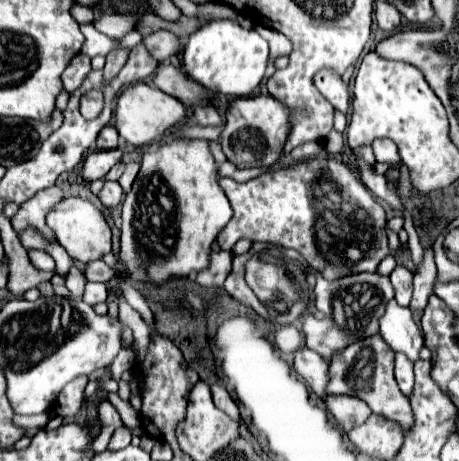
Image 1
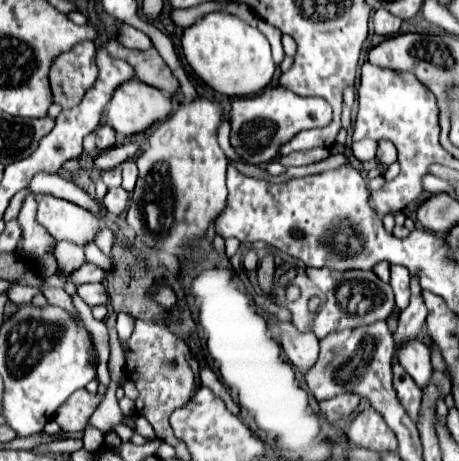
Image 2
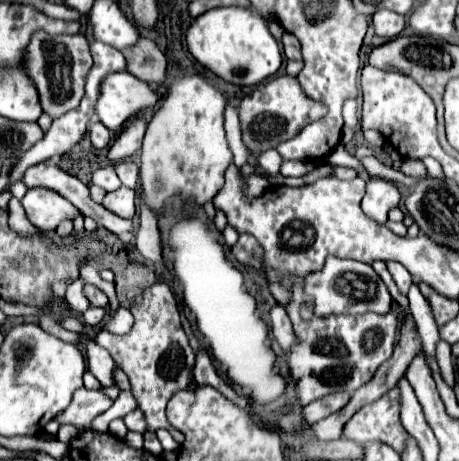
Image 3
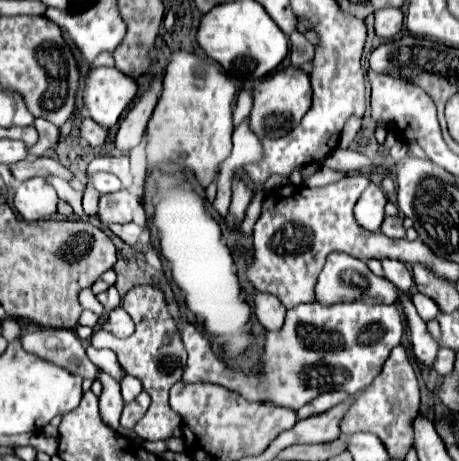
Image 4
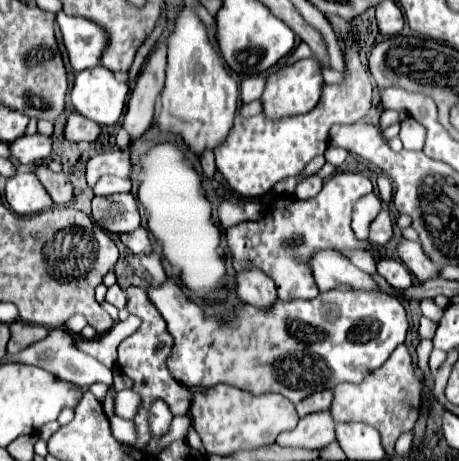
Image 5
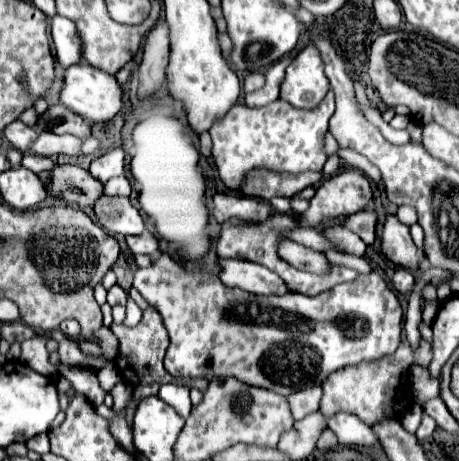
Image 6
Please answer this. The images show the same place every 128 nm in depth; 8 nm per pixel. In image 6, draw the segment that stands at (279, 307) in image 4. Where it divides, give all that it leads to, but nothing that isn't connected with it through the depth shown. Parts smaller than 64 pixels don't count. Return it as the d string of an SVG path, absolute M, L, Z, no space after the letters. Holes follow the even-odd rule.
M218 258L220 280L230 288L244 288L256 294L284 294L288 292L284 280L262 264L240 258Z

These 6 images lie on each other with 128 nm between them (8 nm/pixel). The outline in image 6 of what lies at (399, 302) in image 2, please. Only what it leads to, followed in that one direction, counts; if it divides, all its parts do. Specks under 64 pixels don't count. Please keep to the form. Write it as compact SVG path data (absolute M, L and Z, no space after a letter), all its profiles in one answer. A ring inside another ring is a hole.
M400 268L400 270L394 274L392 284L394 284L394 288L396 288L400 294L408 296L408 294L412 292L412 288L414 288L414 284L416 284L416 282L414 282L414 276L412 276L412 272L410 272L410 270Z

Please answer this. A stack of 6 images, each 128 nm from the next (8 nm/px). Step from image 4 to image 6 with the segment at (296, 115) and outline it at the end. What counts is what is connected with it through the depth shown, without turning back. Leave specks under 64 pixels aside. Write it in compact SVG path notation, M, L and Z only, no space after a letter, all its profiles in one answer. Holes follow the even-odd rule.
M308 44L286 68L280 98L296 108L314 108L322 102L328 90L330 82L324 74L322 56L314 44Z

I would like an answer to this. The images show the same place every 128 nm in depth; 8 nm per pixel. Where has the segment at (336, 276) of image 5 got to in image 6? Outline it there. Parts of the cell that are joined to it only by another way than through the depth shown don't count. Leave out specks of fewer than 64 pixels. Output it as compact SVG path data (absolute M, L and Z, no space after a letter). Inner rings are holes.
M282 240L278 244L278 256L282 260L290 262L292 266L296 266L300 270L308 270L308 272L322 272L324 268L328 268L328 260L322 252L310 250L292 240Z

